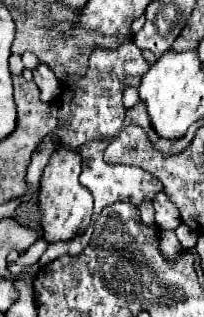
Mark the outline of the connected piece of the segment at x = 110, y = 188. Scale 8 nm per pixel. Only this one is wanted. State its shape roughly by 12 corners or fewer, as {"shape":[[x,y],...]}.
{"shape":[[107,141],[79,147],[79,183],[95,213],[115,201],[139,205],[163,185],[139,167],[107,165]]}

